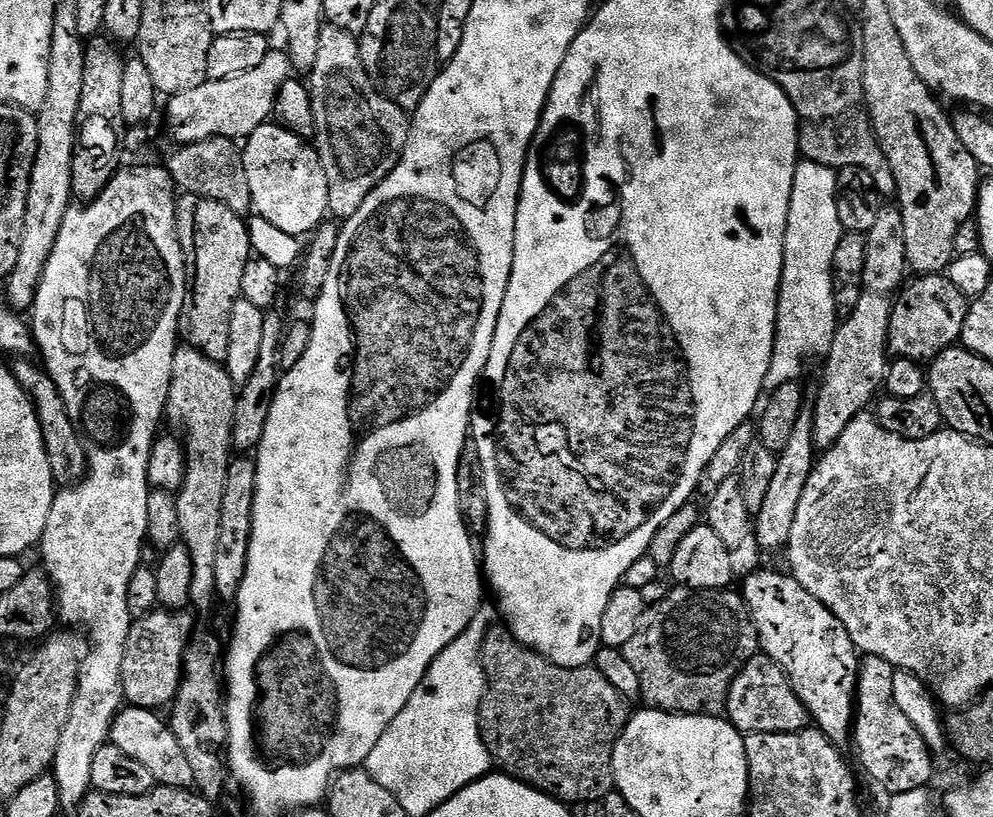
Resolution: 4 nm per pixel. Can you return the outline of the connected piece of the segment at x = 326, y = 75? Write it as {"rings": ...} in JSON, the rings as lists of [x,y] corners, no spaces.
{"rings":[[[325,23],[318,38],[318,58],[314,58],[310,73],[310,91],[316,123],[314,147],[322,162],[322,170],[326,170],[326,182],[330,190],[328,211],[337,221],[343,222],[358,214],[362,202],[366,202],[370,193],[392,173],[394,166],[398,166],[406,150],[410,116],[372,85],[372,80],[366,74],[366,66],[362,66],[359,39],[330,23]]]}

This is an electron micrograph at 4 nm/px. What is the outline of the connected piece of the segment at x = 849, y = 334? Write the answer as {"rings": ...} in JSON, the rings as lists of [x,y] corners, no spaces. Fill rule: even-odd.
{"rings":[[[881,207],[878,219],[874,226],[866,234],[866,266],[862,274],[862,286],[860,287],[860,297],[858,306],[854,306],[852,312],[847,313],[839,321],[834,342],[830,346],[824,364],[824,377],[820,380],[820,397],[816,400],[816,405],[811,405],[813,414],[813,442],[817,449],[827,450],[842,438],[842,430],[854,422],[865,411],[868,403],[871,405],[877,399],[876,391],[884,388],[884,376],[888,373],[890,363],[890,353],[888,350],[888,335],[890,334],[890,314],[896,305],[896,298],[900,294],[900,289],[906,283],[906,238],[904,237],[904,227],[902,226],[902,214],[899,207]]]}

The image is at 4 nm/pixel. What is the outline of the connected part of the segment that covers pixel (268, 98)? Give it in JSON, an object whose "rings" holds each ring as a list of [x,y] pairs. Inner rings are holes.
{"rings":[[[269,50],[262,66],[246,74],[225,80],[208,80],[198,90],[171,97],[168,103],[168,132],[177,145],[193,144],[210,138],[225,136],[227,140],[246,138],[258,126],[269,123],[276,110],[276,99],[282,86],[293,75],[292,61],[287,51]]]}

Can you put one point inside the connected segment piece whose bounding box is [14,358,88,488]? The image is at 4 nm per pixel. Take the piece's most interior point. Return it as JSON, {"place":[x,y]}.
{"place":[68,463]}

